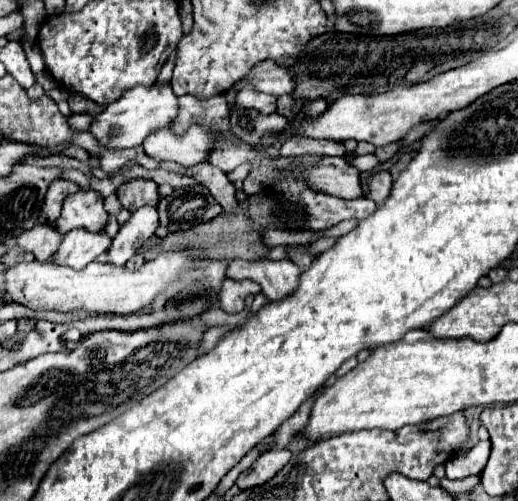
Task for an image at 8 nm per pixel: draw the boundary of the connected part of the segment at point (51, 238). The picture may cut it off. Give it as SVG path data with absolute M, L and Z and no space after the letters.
M36 225L28 231L24 231L16 243L24 249L34 253L38 261L48 261L52 259L52 253L56 253L56 247L60 247L62 235L56 231L52 225Z

